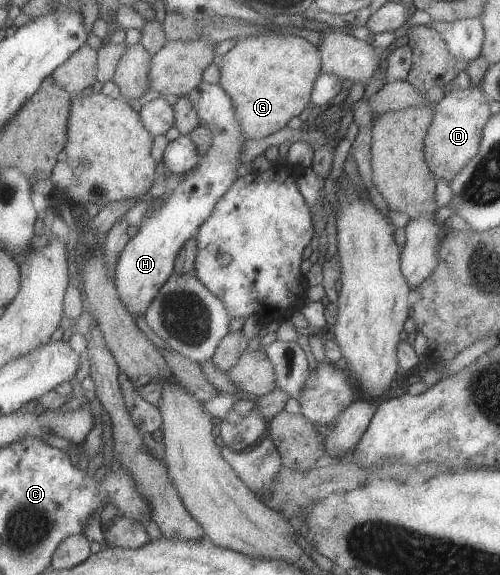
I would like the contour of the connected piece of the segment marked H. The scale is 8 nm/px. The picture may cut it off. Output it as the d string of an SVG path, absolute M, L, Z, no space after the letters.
M201 80L191 91L187 93L188 100L194 107L201 123L207 126L212 133L212 142L206 153L199 157L199 161L191 173L179 183L171 185L173 191L169 197L163 199L160 207L138 226L137 233L129 238L129 241L123 246L119 257L114 265L114 286L120 304L126 309L126 312L134 319L144 317L145 310L149 307L151 300L157 295L159 288L164 281L174 272L174 259L178 249L188 240L194 237L198 232L200 225L210 215L213 206L218 197L221 197L231 182L237 177L235 170L238 167L237 157L241 145L245 141L240 132L240 125L235 119L234 109L229 96L219 87L219 84L210 84Z

